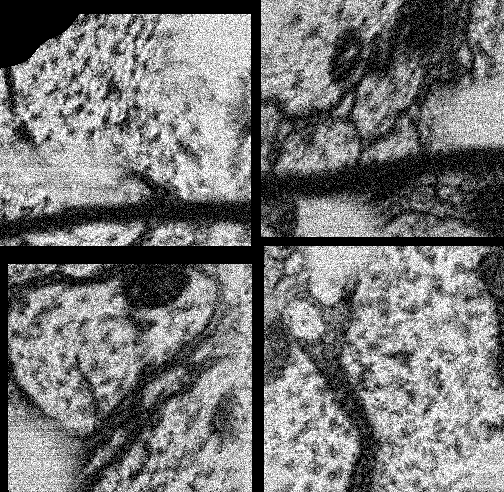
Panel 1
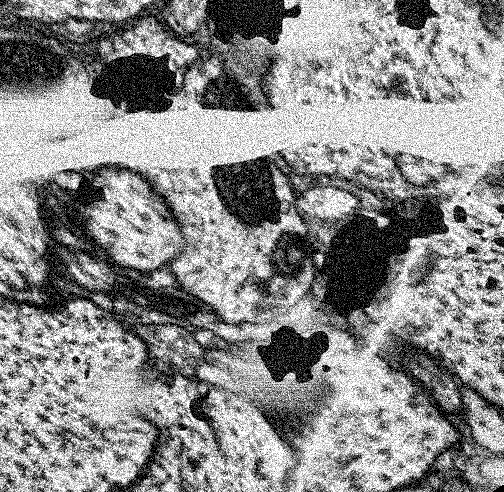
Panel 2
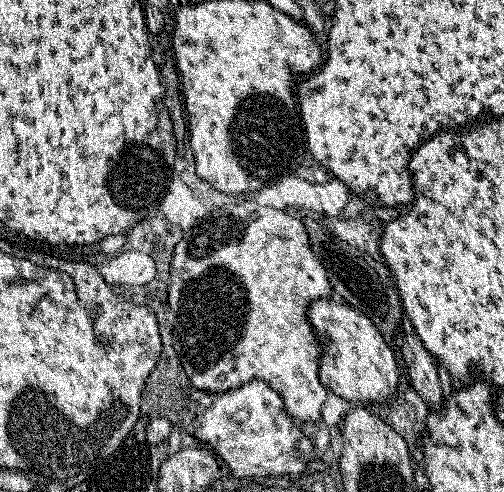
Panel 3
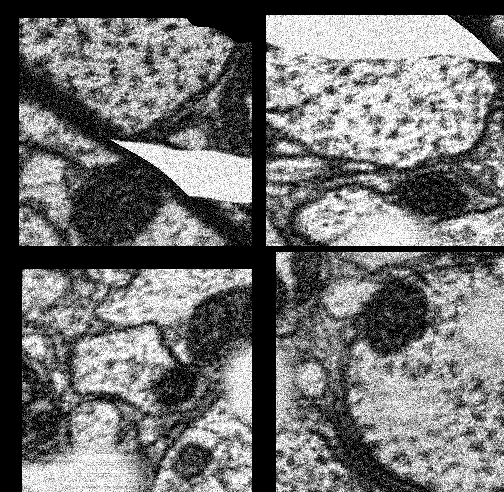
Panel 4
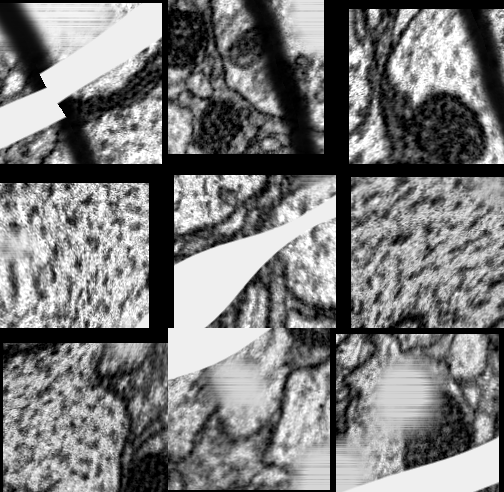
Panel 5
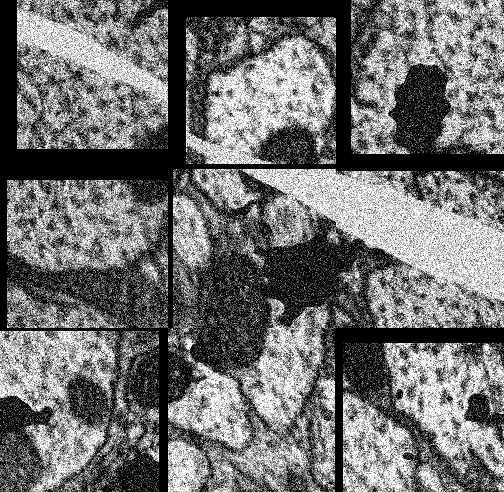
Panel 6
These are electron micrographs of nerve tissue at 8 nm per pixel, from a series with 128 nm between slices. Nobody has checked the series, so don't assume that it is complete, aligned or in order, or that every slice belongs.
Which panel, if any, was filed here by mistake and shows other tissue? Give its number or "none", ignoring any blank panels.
none

